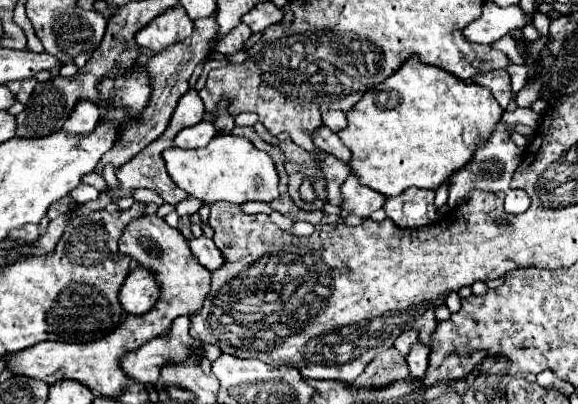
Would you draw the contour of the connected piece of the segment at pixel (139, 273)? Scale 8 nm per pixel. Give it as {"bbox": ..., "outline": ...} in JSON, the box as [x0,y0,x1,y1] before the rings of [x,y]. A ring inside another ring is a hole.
{"bbox":[118,267,158,315],"outline":[[[136,267],[122,283],[118,299],[122,309],[130,315],[142,315],[150,311],[158,301],[158,283],[154,281],[154,275],[142,267]]]}

